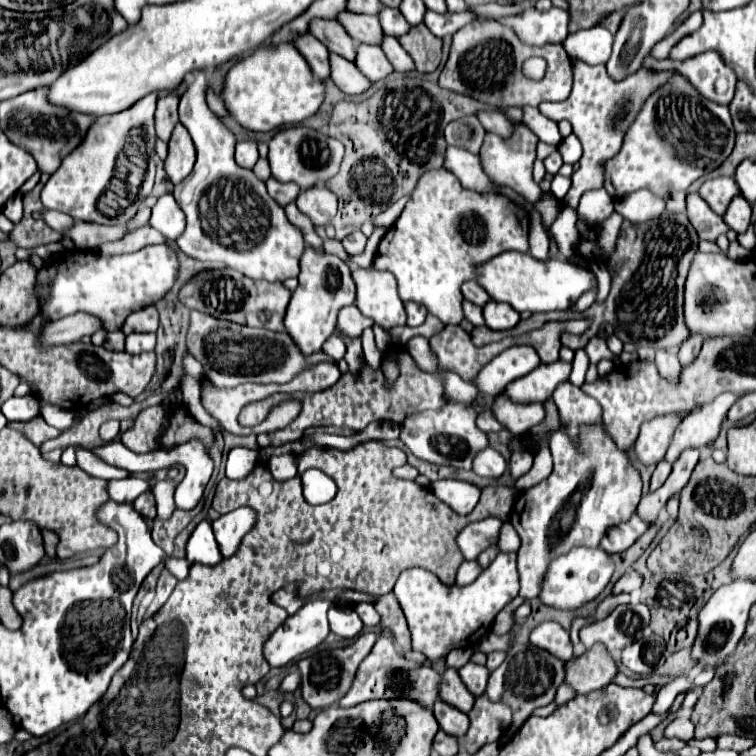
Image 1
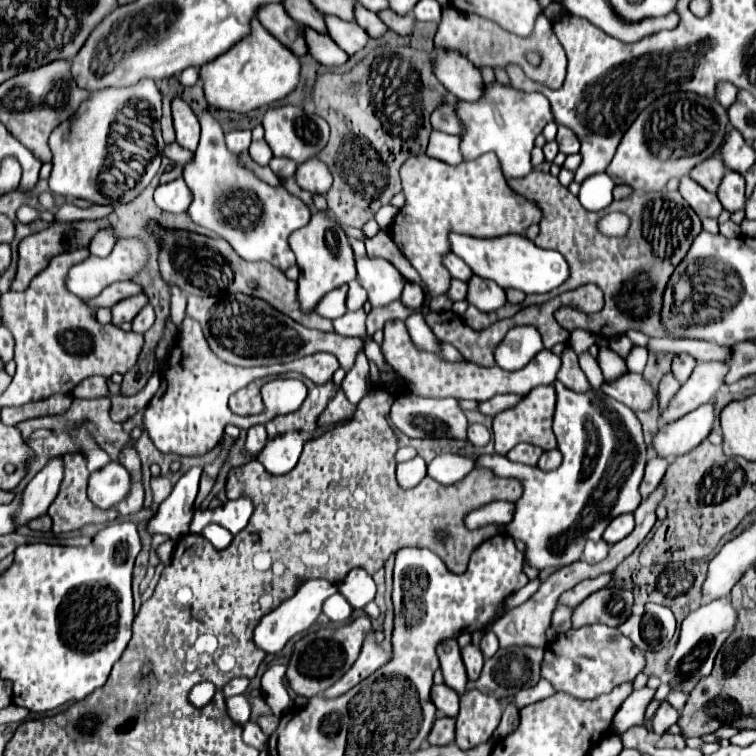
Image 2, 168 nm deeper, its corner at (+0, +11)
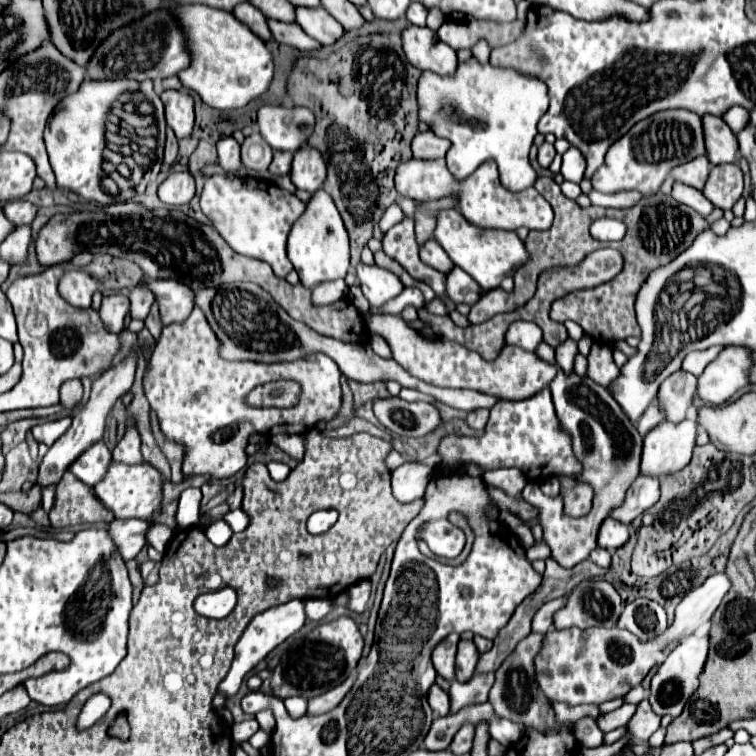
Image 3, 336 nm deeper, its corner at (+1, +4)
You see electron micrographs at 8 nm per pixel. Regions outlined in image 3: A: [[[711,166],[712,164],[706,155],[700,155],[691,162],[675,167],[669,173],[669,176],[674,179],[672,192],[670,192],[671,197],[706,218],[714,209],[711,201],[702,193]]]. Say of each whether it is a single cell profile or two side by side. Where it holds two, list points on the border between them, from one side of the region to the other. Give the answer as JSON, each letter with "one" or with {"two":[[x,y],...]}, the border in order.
{"A":{"two":[[674,182],[683,182],[701,190]]}}

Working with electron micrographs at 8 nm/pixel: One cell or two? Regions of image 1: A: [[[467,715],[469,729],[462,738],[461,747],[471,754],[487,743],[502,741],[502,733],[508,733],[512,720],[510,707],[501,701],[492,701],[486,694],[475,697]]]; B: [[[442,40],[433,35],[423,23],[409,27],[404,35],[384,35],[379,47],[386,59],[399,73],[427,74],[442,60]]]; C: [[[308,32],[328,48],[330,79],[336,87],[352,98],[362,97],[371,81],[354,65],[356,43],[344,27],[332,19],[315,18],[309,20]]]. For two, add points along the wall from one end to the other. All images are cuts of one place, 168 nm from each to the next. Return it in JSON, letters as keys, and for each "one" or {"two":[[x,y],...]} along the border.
{"A":"one","B":{"two":[[397,38],[399,45],[412,59],[415,72]]},"C":{"two":[[329,52],[335,52],[352,61]]}}

